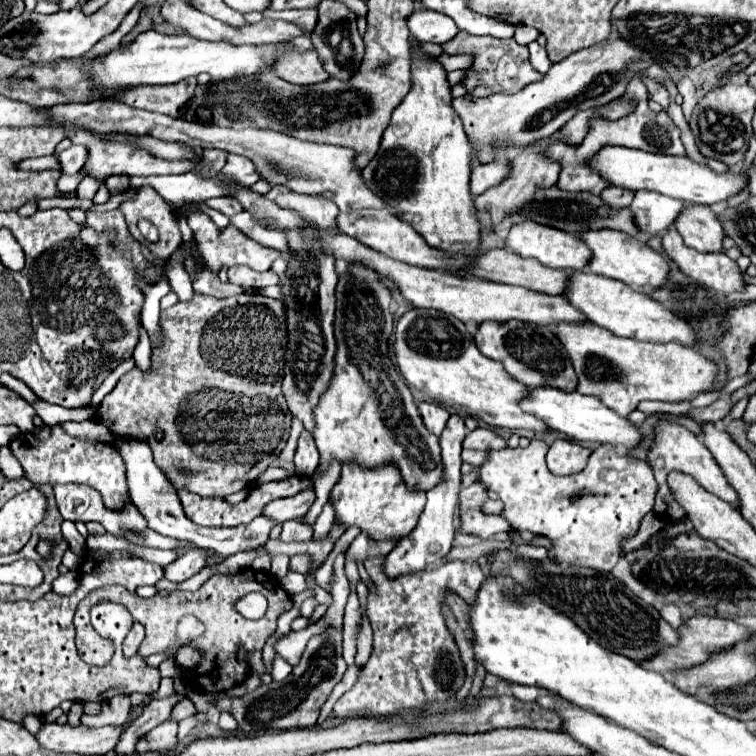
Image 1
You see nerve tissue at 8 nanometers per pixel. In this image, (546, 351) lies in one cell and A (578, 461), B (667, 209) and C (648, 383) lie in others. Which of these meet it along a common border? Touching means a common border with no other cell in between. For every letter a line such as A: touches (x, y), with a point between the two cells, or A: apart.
A: apart
B: apart
C: touches (567, 356)

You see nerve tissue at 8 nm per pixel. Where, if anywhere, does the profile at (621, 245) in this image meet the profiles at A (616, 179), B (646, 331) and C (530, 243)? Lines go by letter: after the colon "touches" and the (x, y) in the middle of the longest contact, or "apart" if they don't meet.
A: apart
B: touches (615, 280)
C: touches (587, 248)

